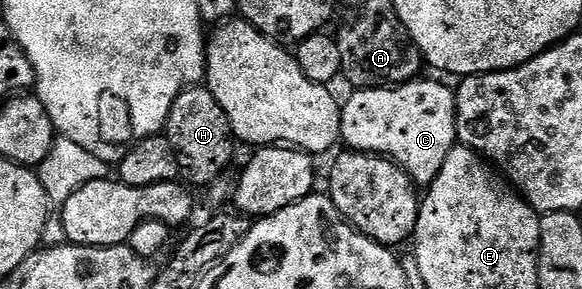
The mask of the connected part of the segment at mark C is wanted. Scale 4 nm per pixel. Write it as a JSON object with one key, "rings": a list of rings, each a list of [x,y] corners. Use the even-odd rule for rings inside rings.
{"rings":[[[415,80],[405,82],[403,86],[375,88],[373,90],[354,90],[342,107],[342,137],[343,143],[352,150],[365,154],[380,154],[395,162],[412,181],[415,187],[429,188],[440,176],[440,168],[444,168],[444,160],[448,160],[448,152],[458,142],[456,128],[456,97],[455,91],[450,90],[442,82],[422,82]]]}

